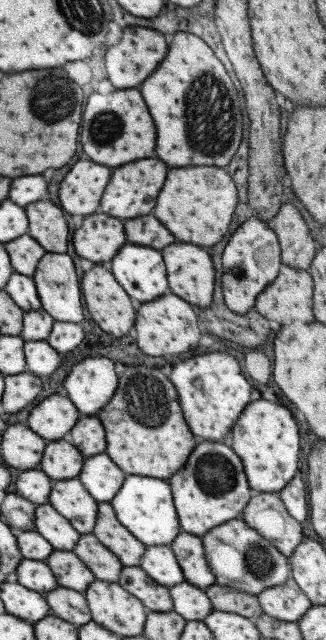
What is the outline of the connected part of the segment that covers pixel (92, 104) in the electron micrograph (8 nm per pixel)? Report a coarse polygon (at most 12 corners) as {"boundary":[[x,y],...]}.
{"boundary":[[135,89],[89,95],[79,145],[117,167],[151,157],[155,129]]}

